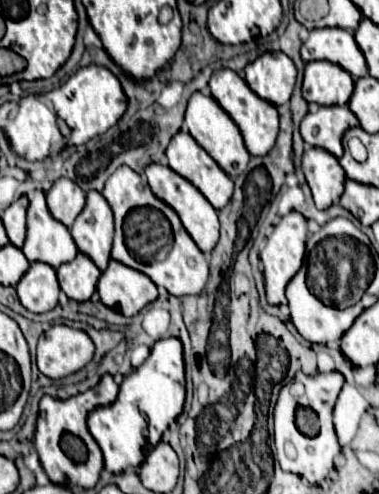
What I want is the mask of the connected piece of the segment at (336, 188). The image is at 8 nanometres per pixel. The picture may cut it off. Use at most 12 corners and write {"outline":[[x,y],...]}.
{"outline":[[305,147],[301,167],[317,209],[343,193],[345,173],[335,155]]}

